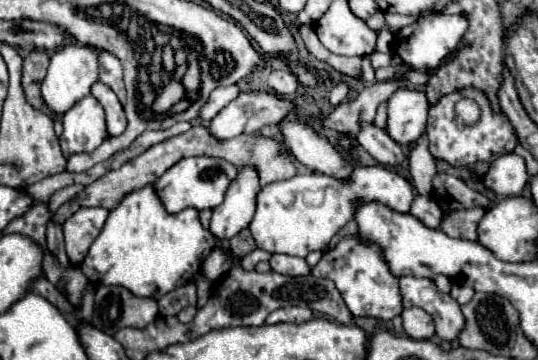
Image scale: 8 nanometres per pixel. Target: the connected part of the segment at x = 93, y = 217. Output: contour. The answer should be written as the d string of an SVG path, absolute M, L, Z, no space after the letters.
M83 207L63 223L65 247L69 261L77 267L83 263L91 243L99 235L109 211L103 207Z

